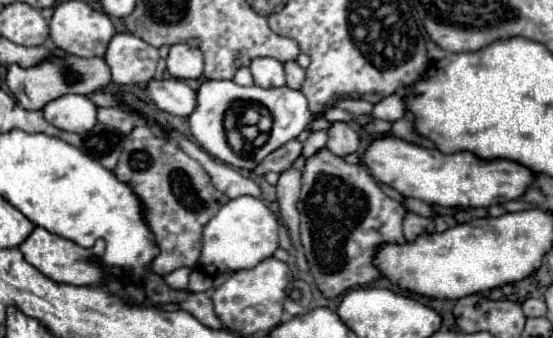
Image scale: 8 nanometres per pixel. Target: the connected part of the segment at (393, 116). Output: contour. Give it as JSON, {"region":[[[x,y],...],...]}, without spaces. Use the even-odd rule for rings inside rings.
{"region":[[[391,94],[389,98],[383,98],[381,102],[377,102],[373,106],[371,116],[373,118],[381,118],[381,120],[389,120],[389,122],[395,122],[395,120],[399,120],[405,114],[405,110],[407,110],[405,96]]]}

